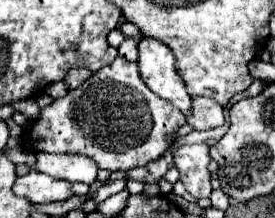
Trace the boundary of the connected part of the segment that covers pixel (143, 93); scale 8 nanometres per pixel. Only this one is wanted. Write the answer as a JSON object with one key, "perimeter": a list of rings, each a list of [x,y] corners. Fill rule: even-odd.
{"perimeter":[[[115,57],[107,67],[95,71],[81,87],[69,91],[65,97],[55,99],[51,105],[43,107],[37,121],[29,125],[29,141],[23,143],[23,149],[31,153],[75,153],[91,157],[99,169],[107,171],[129,171],[133,167],[145,167],[147,163],[159,159],[175,141],[177,129],[185,125],[185,115],[171,103],[157,97],[139,77],[139,67],[133,61]]]}

